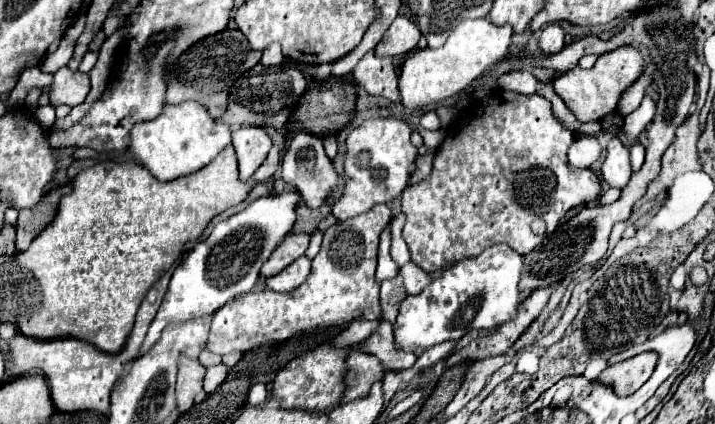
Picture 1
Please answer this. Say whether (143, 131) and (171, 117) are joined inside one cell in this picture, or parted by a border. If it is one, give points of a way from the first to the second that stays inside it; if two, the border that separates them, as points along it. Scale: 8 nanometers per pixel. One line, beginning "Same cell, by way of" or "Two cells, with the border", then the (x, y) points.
Same cell, by way of (156, 127)

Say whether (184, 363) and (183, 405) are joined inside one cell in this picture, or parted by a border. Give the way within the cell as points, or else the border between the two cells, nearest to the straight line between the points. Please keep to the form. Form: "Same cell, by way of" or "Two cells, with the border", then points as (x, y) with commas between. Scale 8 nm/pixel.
Same cell, by way of (188, 384)

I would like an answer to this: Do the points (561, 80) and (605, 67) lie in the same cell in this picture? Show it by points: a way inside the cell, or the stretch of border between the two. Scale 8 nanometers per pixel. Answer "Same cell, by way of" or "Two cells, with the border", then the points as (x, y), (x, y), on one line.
Same cell, by way of (599, 69)

